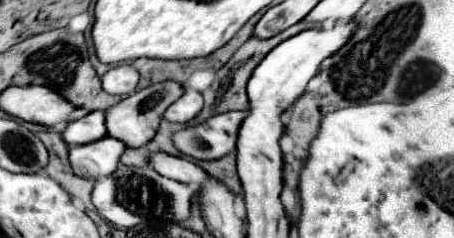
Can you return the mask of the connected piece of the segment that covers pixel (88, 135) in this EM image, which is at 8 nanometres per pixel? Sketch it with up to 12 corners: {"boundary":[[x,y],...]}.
{"boundary":[[93,111],[63,131],[71,145],[105,137],[105,111]]}

